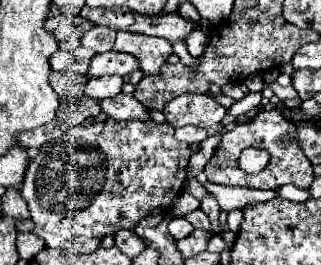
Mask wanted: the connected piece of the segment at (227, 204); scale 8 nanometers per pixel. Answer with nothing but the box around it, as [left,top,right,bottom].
[204,181,276,213]

